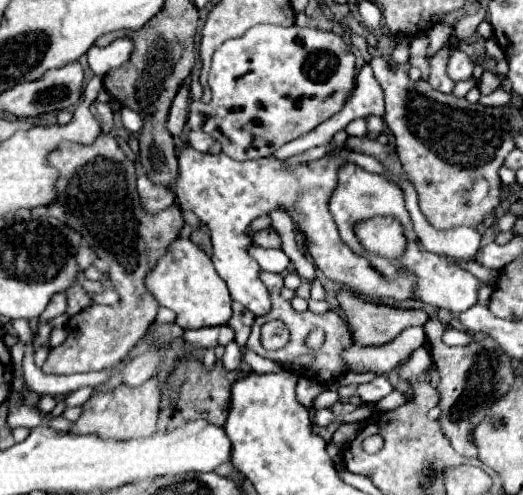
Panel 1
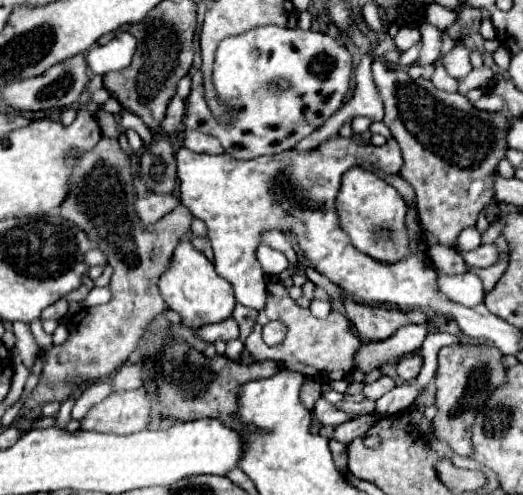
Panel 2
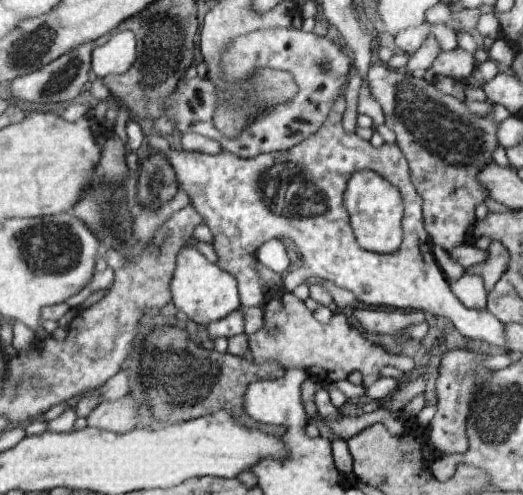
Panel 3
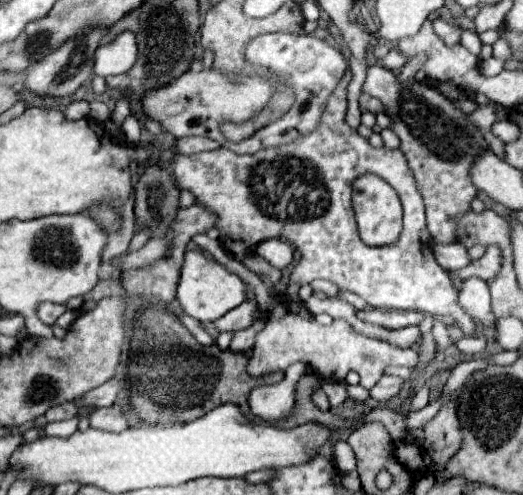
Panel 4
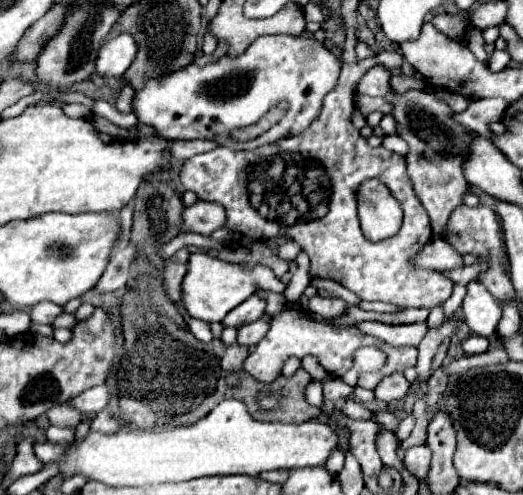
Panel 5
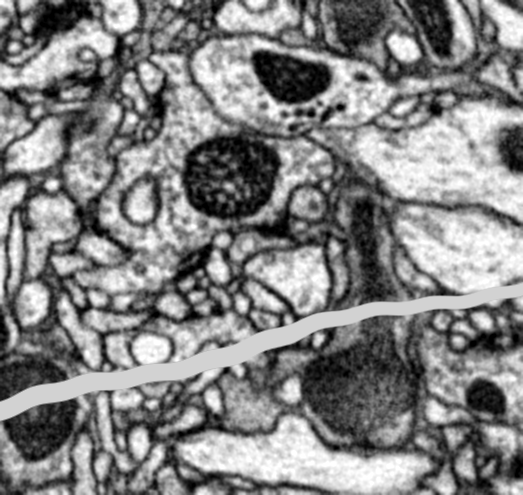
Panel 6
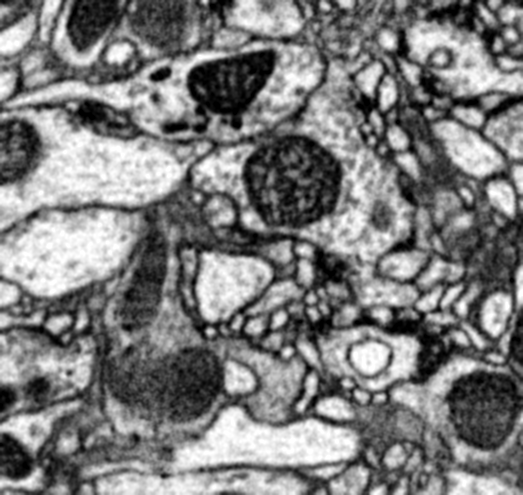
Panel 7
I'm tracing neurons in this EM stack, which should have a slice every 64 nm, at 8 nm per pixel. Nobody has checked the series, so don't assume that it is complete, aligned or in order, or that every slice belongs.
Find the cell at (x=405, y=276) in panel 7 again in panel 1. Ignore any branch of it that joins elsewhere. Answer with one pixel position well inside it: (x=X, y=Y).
(x=495, y=256)

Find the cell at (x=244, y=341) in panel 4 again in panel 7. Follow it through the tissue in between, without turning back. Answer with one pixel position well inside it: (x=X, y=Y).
(x=258, y=327)

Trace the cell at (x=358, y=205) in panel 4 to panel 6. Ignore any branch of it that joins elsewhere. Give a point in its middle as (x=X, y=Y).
(x=140, y=205)

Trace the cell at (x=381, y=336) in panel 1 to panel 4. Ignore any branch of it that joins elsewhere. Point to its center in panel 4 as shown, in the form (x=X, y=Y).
(x=392, y=320)

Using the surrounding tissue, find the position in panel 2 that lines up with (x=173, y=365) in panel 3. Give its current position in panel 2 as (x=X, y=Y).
(x=173, y=365)

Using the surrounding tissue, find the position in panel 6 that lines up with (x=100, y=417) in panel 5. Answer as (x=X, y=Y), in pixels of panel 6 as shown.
(x=425, y=428)

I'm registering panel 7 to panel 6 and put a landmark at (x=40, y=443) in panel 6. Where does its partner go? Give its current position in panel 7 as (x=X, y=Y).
(x=484, y=435)

